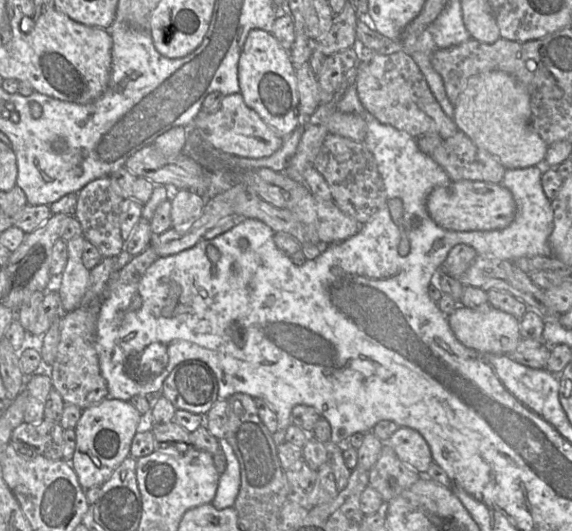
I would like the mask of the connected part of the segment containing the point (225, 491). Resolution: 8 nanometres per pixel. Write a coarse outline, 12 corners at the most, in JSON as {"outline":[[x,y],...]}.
{"outline":[[225,438],[219,445],[227,466],[219,476],[211,504],[217,510],[234,506],[241,478],[239,462]]}

